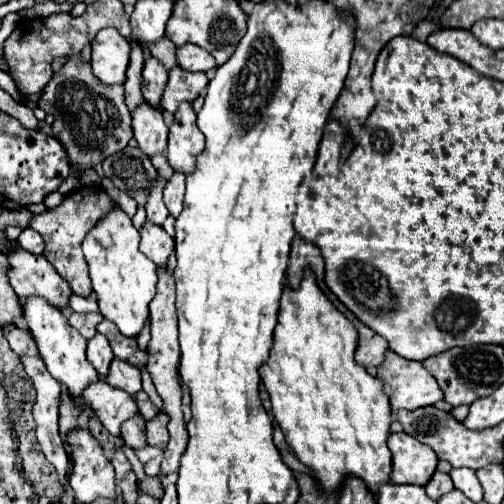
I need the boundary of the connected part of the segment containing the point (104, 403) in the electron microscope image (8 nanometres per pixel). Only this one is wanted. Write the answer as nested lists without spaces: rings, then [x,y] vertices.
[[[99,379],[99,383],[93,383],[91,387],[85,387],[83,403],[87,403],[87,407],[95,411],[101,425],[115,437],[119,437],[121,423],[137,413],[135,399],[125,391],[109,387],[103,379]]]

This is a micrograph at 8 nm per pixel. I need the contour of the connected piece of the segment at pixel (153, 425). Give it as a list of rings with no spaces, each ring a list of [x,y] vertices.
[[[161,411],[161,413],[157,413],[157,417],[155,419],[151,419],[151,421],[147,421],[147,429],[145,429],[145,433],[147,433],[147,443],[149,445],[153,445],[153,447],[165,447],[167,445],[167,441],[169,441],[169,435],[167,435],[167,415]]]

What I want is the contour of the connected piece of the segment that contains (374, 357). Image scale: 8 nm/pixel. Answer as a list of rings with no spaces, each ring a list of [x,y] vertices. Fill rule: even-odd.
[[[353,323],[353,325],[359,331],[359,349],[355,353],[357,363],[363,367],[379,367],[385,359],[387,341],[363,323]]]

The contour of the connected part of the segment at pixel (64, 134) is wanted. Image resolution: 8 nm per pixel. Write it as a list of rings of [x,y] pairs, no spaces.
[[[79,55],[69,57],[67,65],[57,71],[43,89],[39,107],[55,117],[53,133],[69,155],[69,163],[75,171],[91,169],[103,161],[105,155],[117,153],[127,147],[133,137],[131,113],[125,105],[123,85],[103,85],[91,71],[89,63],[83,63]]]

